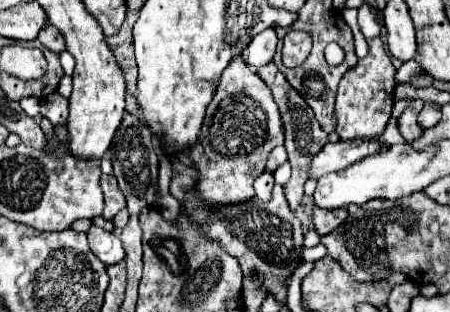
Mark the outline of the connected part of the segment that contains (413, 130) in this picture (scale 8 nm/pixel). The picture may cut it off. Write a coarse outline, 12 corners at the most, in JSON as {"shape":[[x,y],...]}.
{"shape":[[416,101],[402,113],[398,127],[406,143],[420,139],[418,125],[424,101]]}

